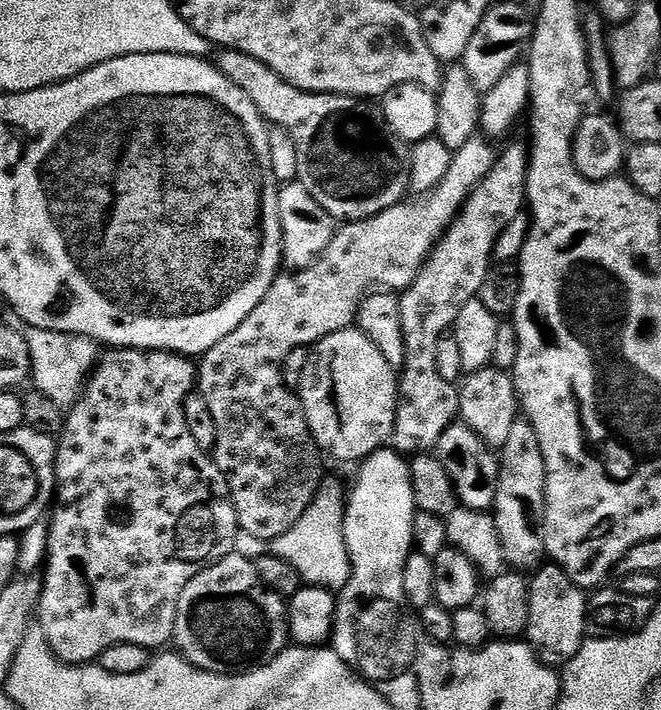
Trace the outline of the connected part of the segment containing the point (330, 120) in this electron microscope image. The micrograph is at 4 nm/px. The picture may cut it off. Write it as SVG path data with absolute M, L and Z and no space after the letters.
M225 48L219 55L220 57L215 57L214 63L220 69L220 72L226 74L226 78L230 78L230 82L234 82L234 86L238 86L248 95L250 102L254 102L254 106L260 111L260 115L264 117L269 125L285 128L290 134L290 138L294 138L294 146L298 146L298 182L308 188L308 193L314 198L314 202L318 202L318 206L322 206L322 210L329 212L333 221L368 220L371 216L377 216L386 210L390 210L395 204L401 203L409 195L410 166L412 165L412 154L409 145L392 133L390 126L384 121L383 111L377 105L376 108L372 105L375 103L359 96L331 96L321 92L303 92L294 86L290 86L290 82L286 82L278 74L274 74L274 70L270 70L270 66L258 62L258 58L250 58L250 54L242 54L233 48Z

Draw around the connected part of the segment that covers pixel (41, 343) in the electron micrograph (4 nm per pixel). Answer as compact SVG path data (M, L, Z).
M11 310L5 311L5 316L2 316L3 323L7 324L8 327L14 328L17 330L22 329L24 333L24 341L28 344L28 353L30 354L30 358L32 359L32 367L30 369L30 380L33 384L35 391L41 392L42 394L46 394L46 398L54 398L54 402L58 402L58 406L65 410L71 410L73 406L75 406L76 401L80 399L97 363L98 363L98 352L96 356L96 351L98 351L98 345L95 340L91 340L88 336L75 336L74 334L66 334L65 332L55 332L54 330L42 330L41 328L35 328L34 326L30 326L29 324L25 324L23 318L17 313Z

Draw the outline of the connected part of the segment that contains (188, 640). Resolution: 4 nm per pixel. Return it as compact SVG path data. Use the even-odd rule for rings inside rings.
M233 554L222 558L217 564L209 564L206 568L197 571L194 578L190 578L190 582L186 586L186 590L182 590L182 598L178 602L178 614L176 615L176 625L172 631L174 644L177 644L179 655L183 656L189 664L200 668L204 672L216 672L220 676L231 676L238 672L250 672L253 668L258 668L262 664L268 664L276 655L283 652L289 647L290 637L288 634L288 605L285 597L278 595L274 590L267 588L262 582L262 578L258 578L256 573L256 565L251 559L240 556L241 554Z

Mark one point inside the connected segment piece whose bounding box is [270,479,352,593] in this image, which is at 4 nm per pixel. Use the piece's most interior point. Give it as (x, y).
(316, 546)

